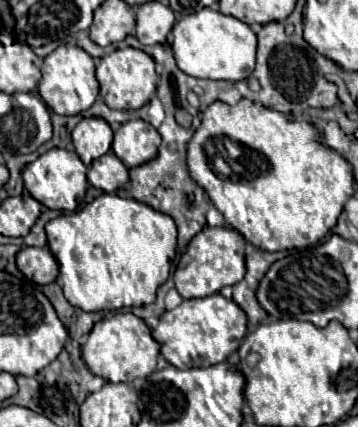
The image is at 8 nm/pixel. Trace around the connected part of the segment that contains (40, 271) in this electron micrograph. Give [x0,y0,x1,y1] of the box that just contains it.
[16,247,58,285]

